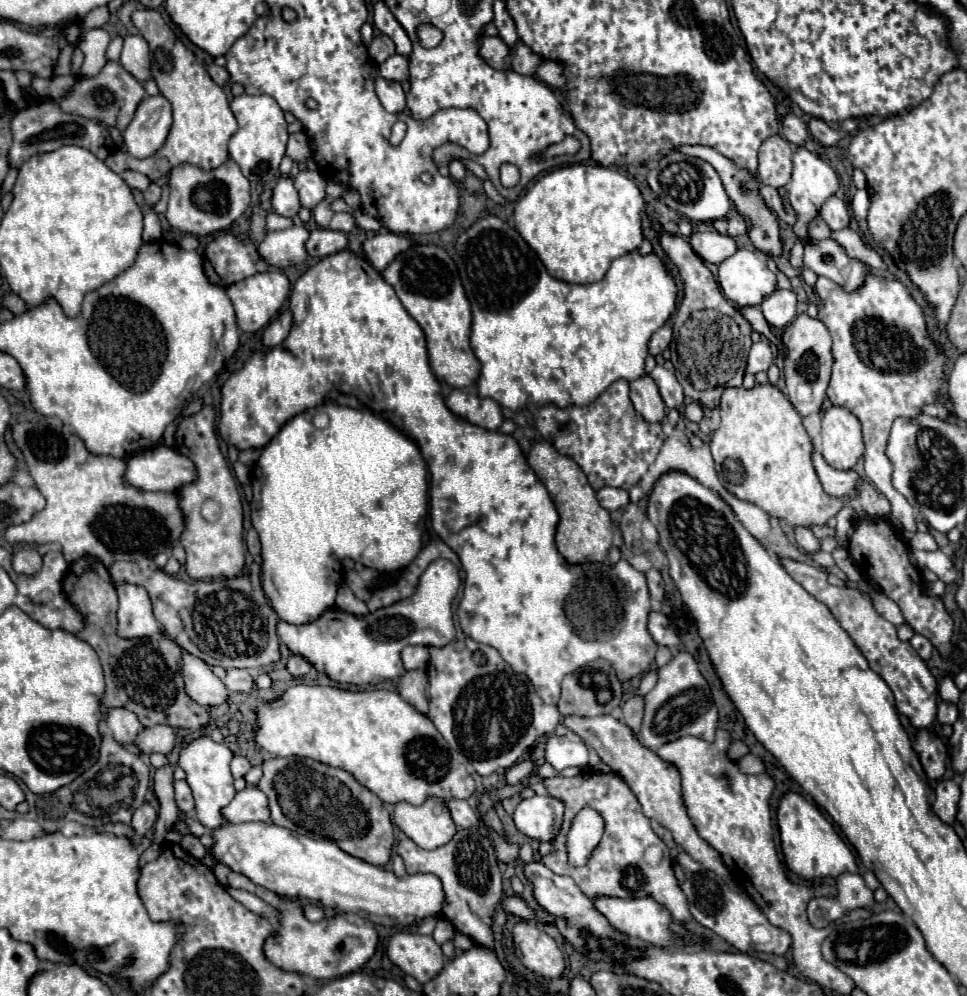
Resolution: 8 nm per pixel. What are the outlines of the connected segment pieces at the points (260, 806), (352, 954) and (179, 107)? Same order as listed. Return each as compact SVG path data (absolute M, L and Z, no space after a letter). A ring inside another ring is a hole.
M244 788L236 792L236 798L228 808L224 808L224 818L230 824L244 824L244 822L270 822L270 808L266 794L258 788Z
M216 864L214 866L214 874L220 880L220 884L224 886L232 886L238 890L246 890L256 894L258 898L262 898L264 902L272 904L274 908L280 910L280 926L278 926L278 936L268 938L264 952L268 956L268 960L272 960L272 964L276 964L282 970L288 972L298 972L304 976L312 976L318 980L332 980L350 972L356 972L358 968L362 968L376 952L376 944L378 944L378 934L374 930L374 926L370 924L350 924L344 916L336 914L332 918L324 918L320 922L308 922L302 914L302 908L288 902L288 900L280 900L274 892L268 892L266 888L260 888L256 884L252 884L246 876L240 876L238 872L226 868L224 864Z
M140 8L132 14L132 22L150 46L152 76L154 76L162 96L166 96L168 102L172 104L174 124L170 128L166 144L154 156L136 162L128 152L114 152L104 160L104 164L118 174L122 174L126 168L142 172L152 182L164 180L174 166L184 164L184 162L196 164L204 170L218 168L228 158L230 136L238 130L236 118L230 110L230 104L228 104L228 98L226 98L224 90L218 84L214 84L206 66L196 60L194 52L188 50L174 36L172 28L166 24L166 20L162 18L162 14L158 10Z

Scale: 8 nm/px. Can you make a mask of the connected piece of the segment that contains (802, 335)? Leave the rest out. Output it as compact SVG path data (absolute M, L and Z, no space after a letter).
M808 314L796 316L782 334L782 344L786 346L784 356L784 376L786 376L786 394L800 416L820 412L822 402L826 400L826 388L830 384L830 370L834 364L832 358L832 338L828 328Z

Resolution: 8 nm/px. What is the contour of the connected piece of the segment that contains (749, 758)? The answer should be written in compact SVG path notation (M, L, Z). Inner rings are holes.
M754 754L742 756L742 758L738 760L738 764L740 764L740 770L742 770L742 772L748 772L748 774L762 774L762 772L766 770L764 762L762 762L758 756L754 756Z

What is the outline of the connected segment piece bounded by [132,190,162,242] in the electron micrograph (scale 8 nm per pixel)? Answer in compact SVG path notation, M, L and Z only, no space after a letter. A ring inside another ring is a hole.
M132 190L132 192L134 192L134 198L136 198L138 206L142 208L142 216L144 216L144 242L158 242L160 236L162 236L158 214L150 206L144 204L144 198L142 198L140 190Z

